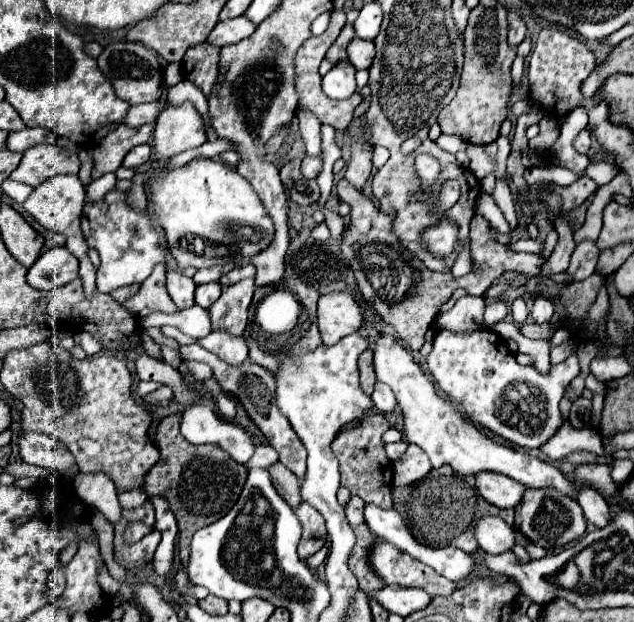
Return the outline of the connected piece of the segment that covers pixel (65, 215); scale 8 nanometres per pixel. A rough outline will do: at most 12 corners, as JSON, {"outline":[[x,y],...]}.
{"outline":[[52,176],[22,204],[42,226],[68,236],[84,292],[96,268],[80,230],[86,190],[78,176]]}

